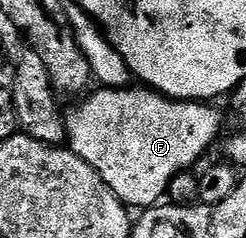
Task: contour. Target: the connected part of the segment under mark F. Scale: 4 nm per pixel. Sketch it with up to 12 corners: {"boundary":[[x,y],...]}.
{"boundary":[[142,84],[87,93],[68,146],[127,208],[159,205],[222,114]]}

